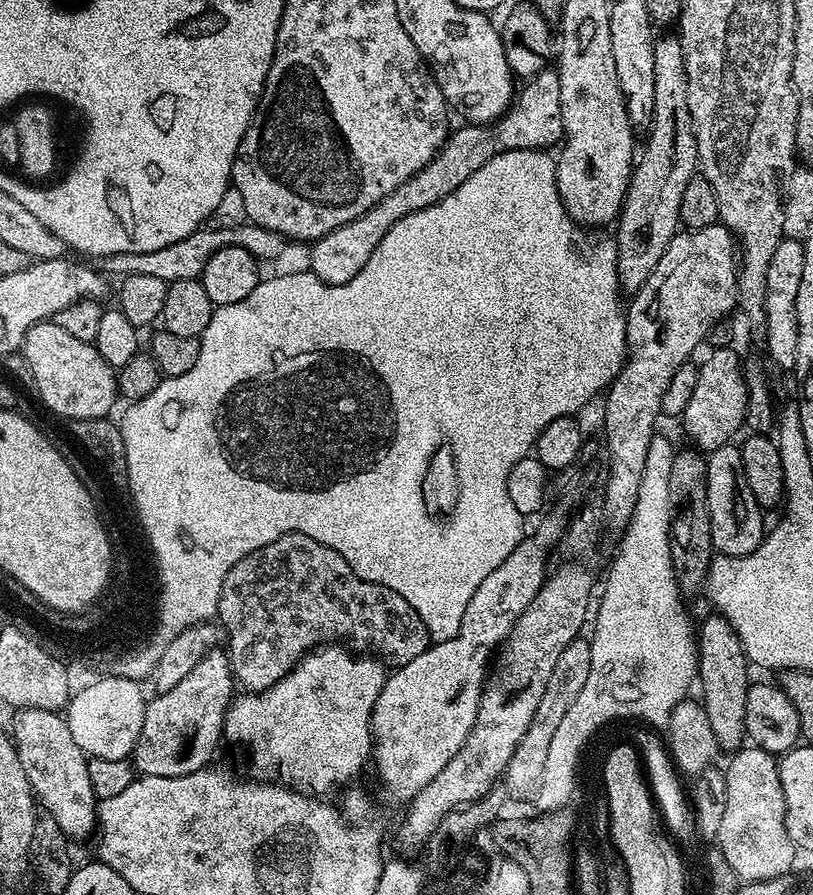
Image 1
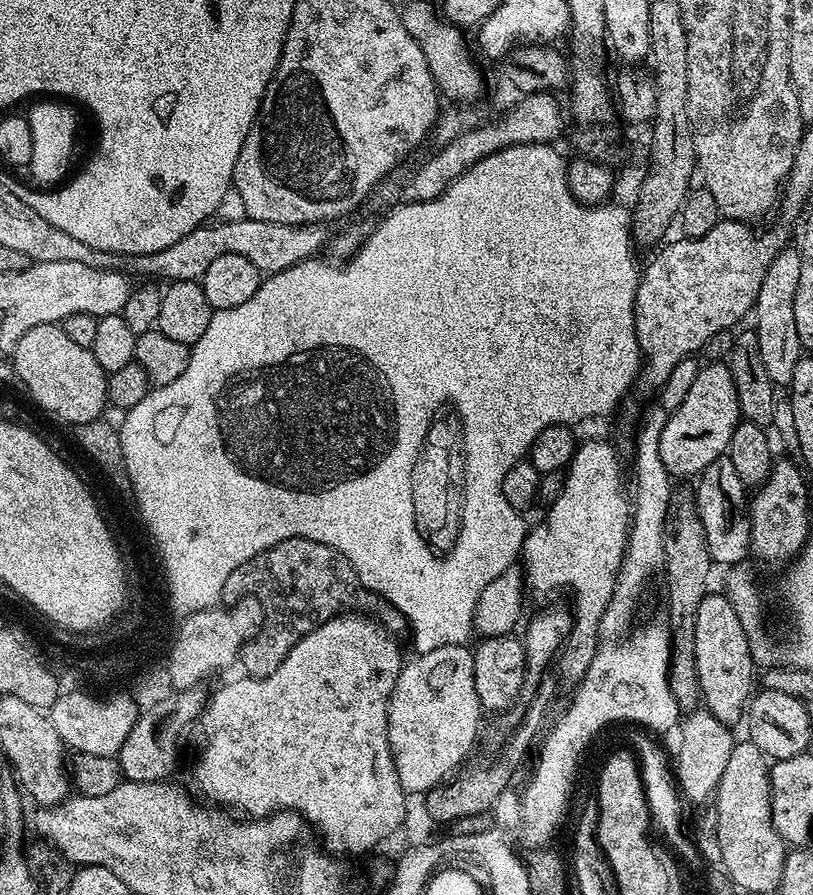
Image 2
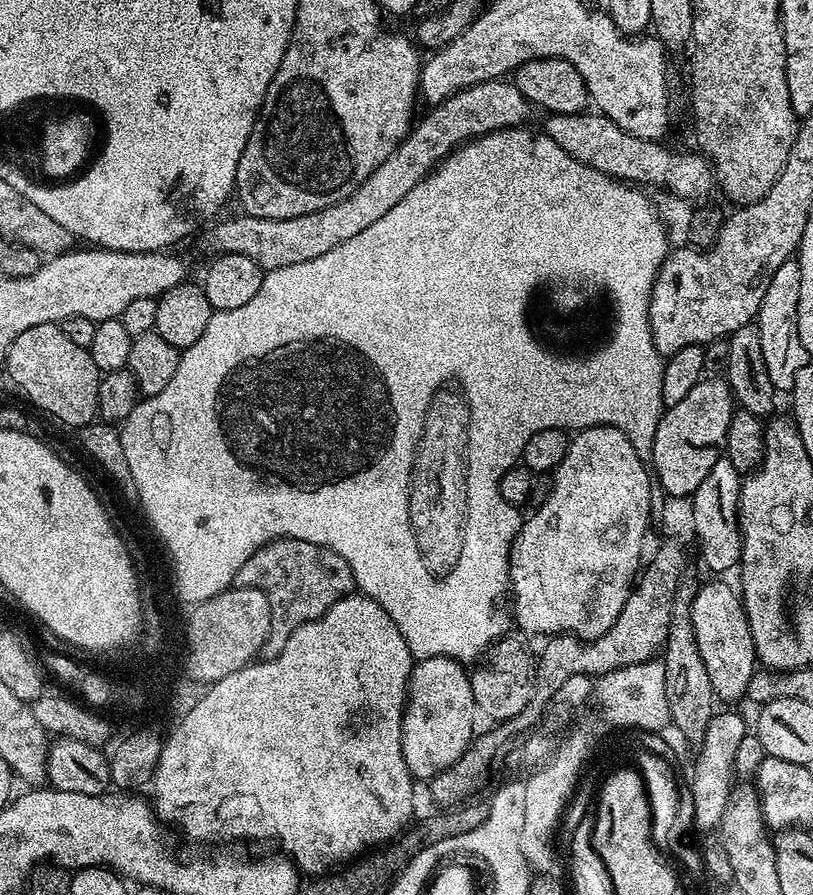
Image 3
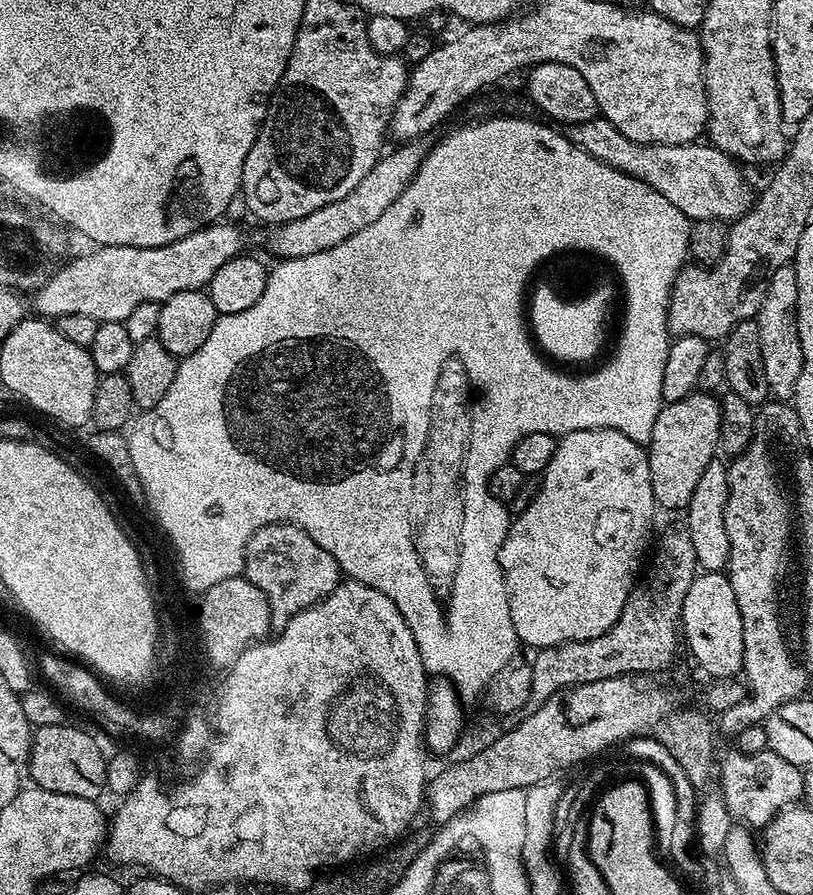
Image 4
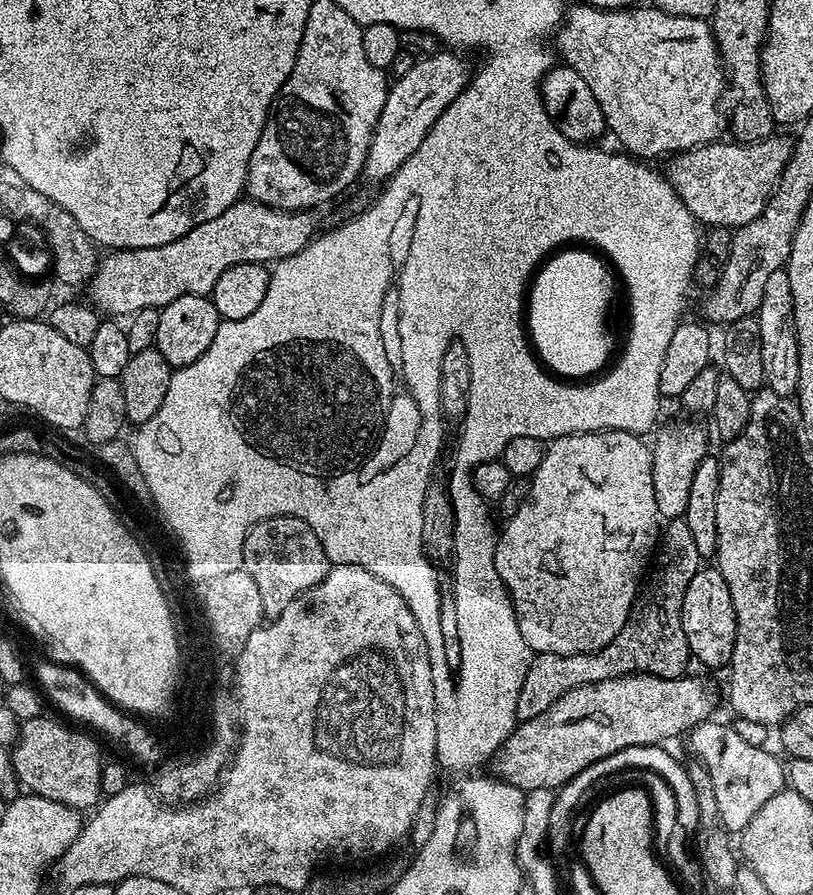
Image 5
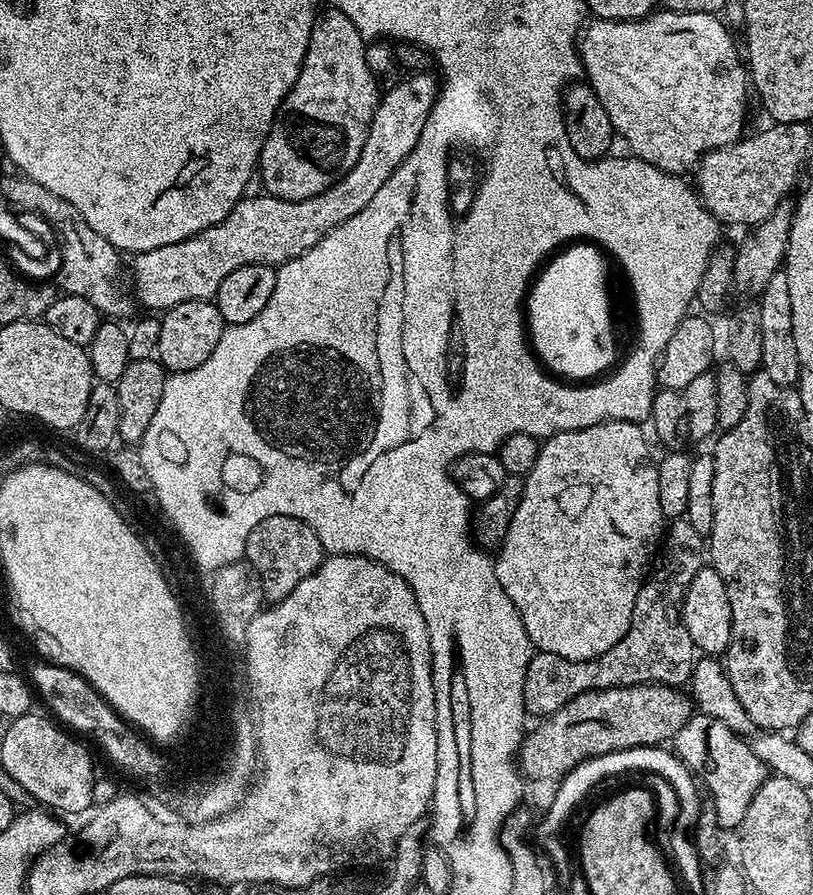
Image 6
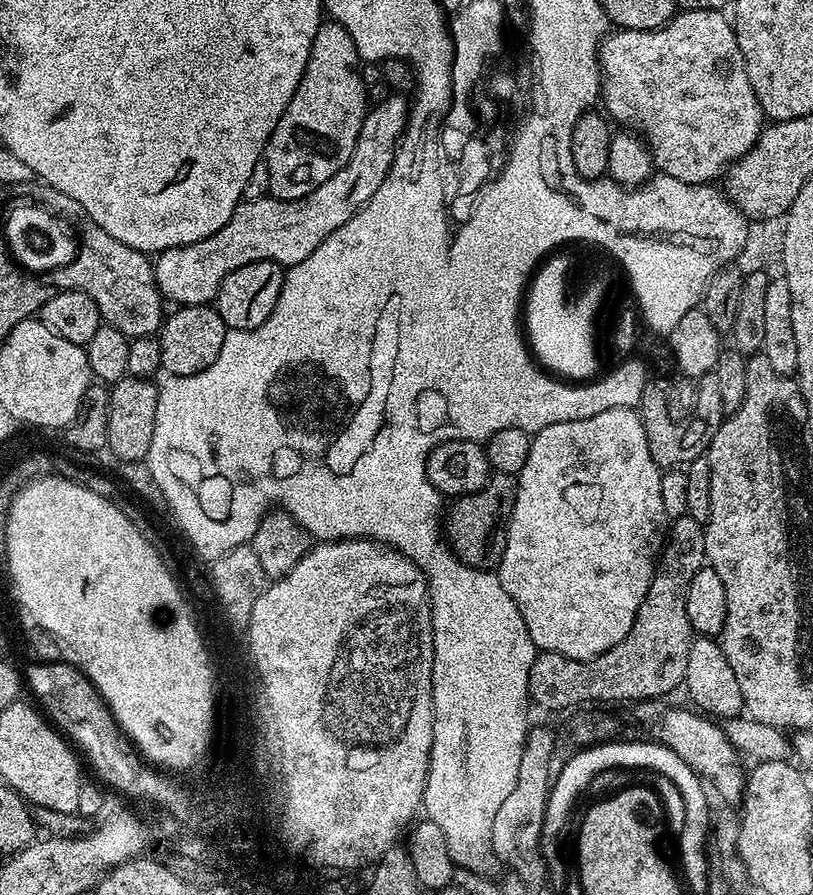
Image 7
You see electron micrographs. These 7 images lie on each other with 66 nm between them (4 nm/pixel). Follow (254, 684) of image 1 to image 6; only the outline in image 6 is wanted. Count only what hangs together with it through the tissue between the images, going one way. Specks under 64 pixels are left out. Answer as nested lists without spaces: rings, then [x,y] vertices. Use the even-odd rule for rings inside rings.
[[[289,516],[262,518],[262,522],[250,530],[250,538],[244,543],[244,560],[258,574],[264,599],[268,602],[286,598],[286,594],[290,594],[302,578],[314,574],[325,559],[326,553],[322,542],[318,542],[318,534],[314,534],[306,522]]]

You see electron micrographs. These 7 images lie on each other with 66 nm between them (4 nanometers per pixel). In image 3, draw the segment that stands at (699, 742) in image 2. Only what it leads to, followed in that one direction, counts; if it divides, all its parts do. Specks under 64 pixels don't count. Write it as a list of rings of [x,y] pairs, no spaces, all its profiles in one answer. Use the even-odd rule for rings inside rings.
[[[724,712],[721,716],[720,713],[713,715],[709,725],[706,726],[705,736],[698,746],[697,752],[700,753],[696,756],[696,765],[692,768],[692,783],[690,783],[694,802],[693,825],[697,829],[700,827],[704,834],[719,829],[726,814],[726,806],[729,798],[732,797],[734,787],[732,776],[734,777],[738,746],[742,743],[745,734],[744,720],[736,712]]]

